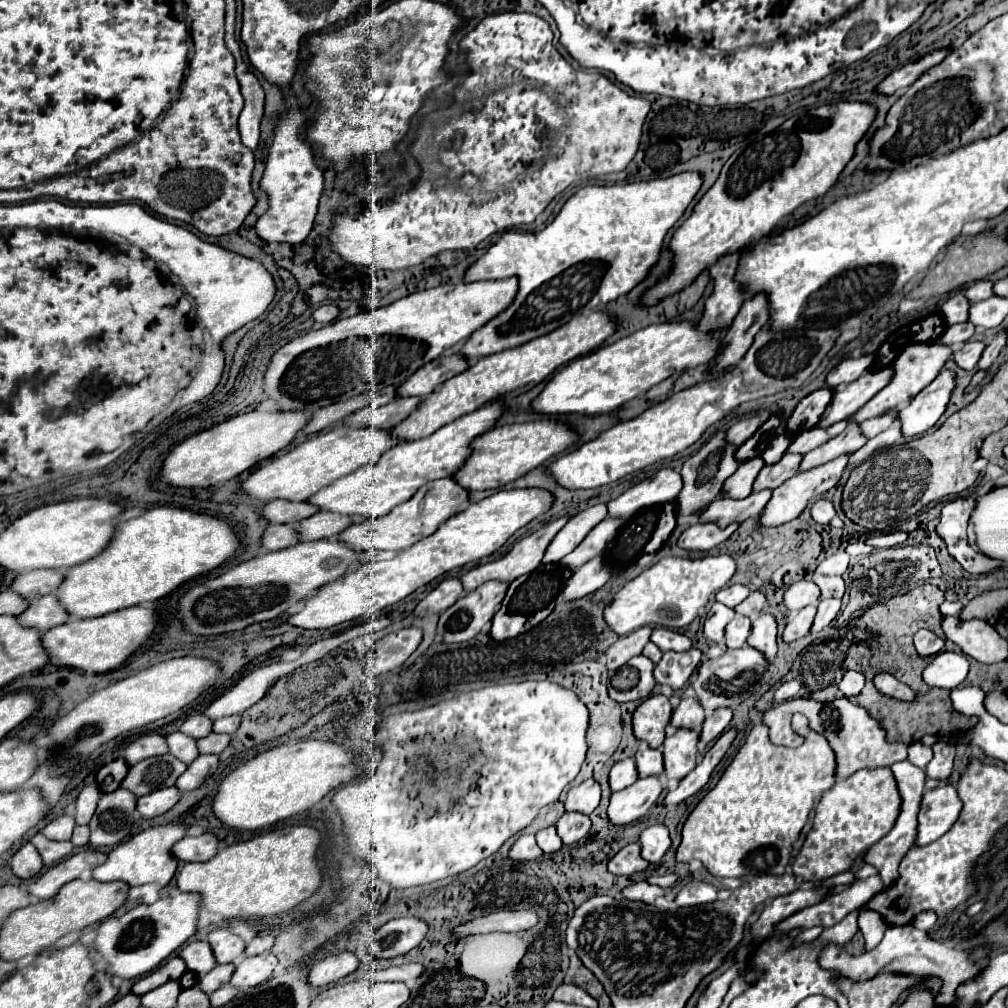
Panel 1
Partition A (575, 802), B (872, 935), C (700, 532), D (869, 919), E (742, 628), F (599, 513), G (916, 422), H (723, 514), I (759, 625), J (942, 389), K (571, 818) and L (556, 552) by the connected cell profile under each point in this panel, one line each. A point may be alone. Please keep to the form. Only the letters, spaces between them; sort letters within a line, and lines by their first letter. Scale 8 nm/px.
A
B D
C
E
F L
G J
H
I
K

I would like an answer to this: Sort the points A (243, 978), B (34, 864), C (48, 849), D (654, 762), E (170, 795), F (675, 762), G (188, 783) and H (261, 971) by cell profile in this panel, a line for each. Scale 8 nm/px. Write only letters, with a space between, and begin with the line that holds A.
A H
B
C
D
E
F
G

